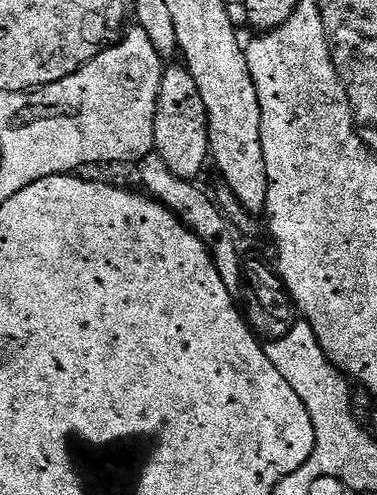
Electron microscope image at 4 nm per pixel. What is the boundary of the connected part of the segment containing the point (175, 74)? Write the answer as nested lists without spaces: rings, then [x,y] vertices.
[[[169,65],[162,76],[156,105],[154,150],[165,160],[174,176],[196,180],[203,172],[204,165],[209,165],[210,162],[208,112],[203,94],[191,71],[180,66]]]

